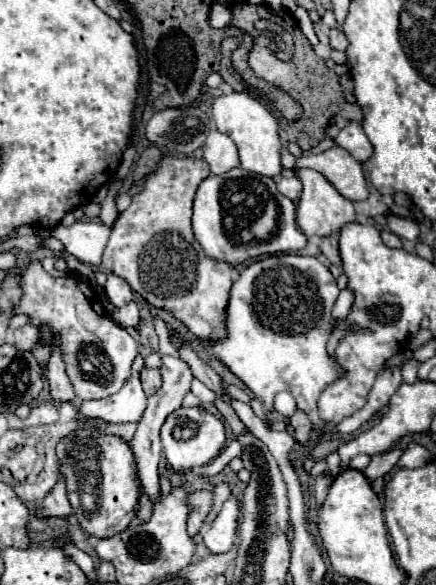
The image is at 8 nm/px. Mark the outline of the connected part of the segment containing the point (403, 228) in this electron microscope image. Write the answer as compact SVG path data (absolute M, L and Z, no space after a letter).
M388 214L386 224L400 238L406 238L406 240L416 240L418 238L418 224L410 218L400 218L400 216Z

